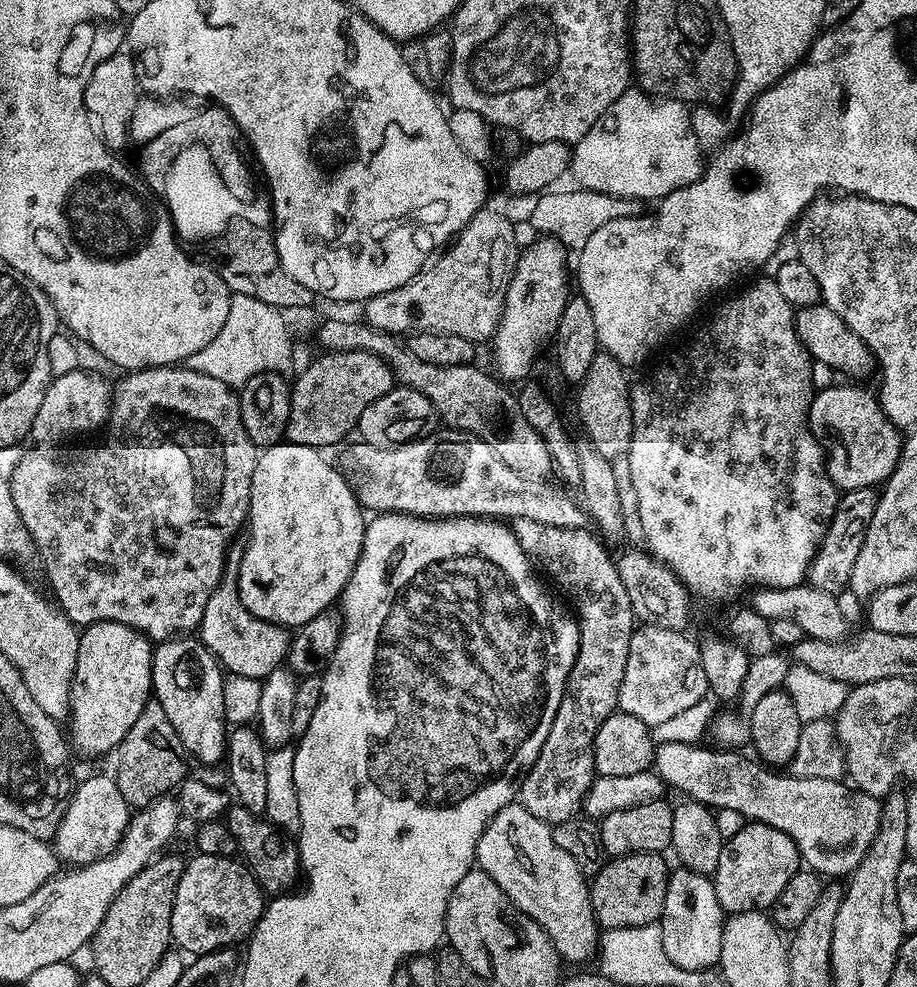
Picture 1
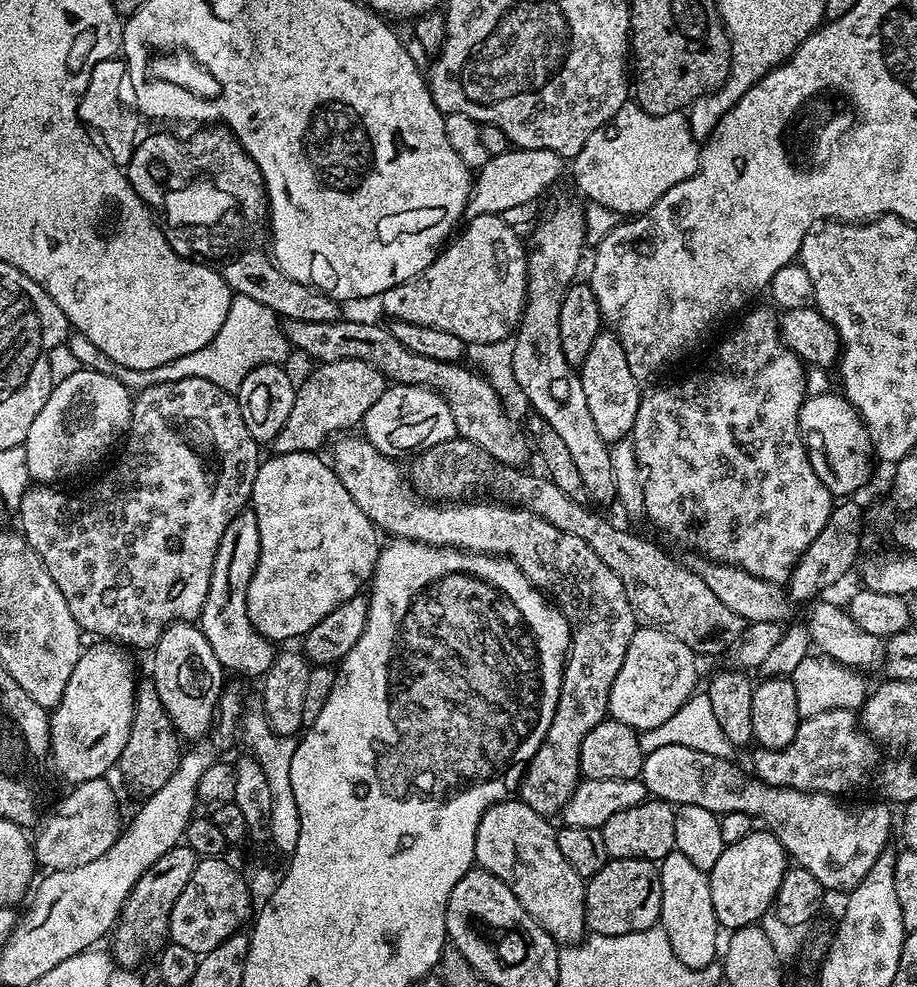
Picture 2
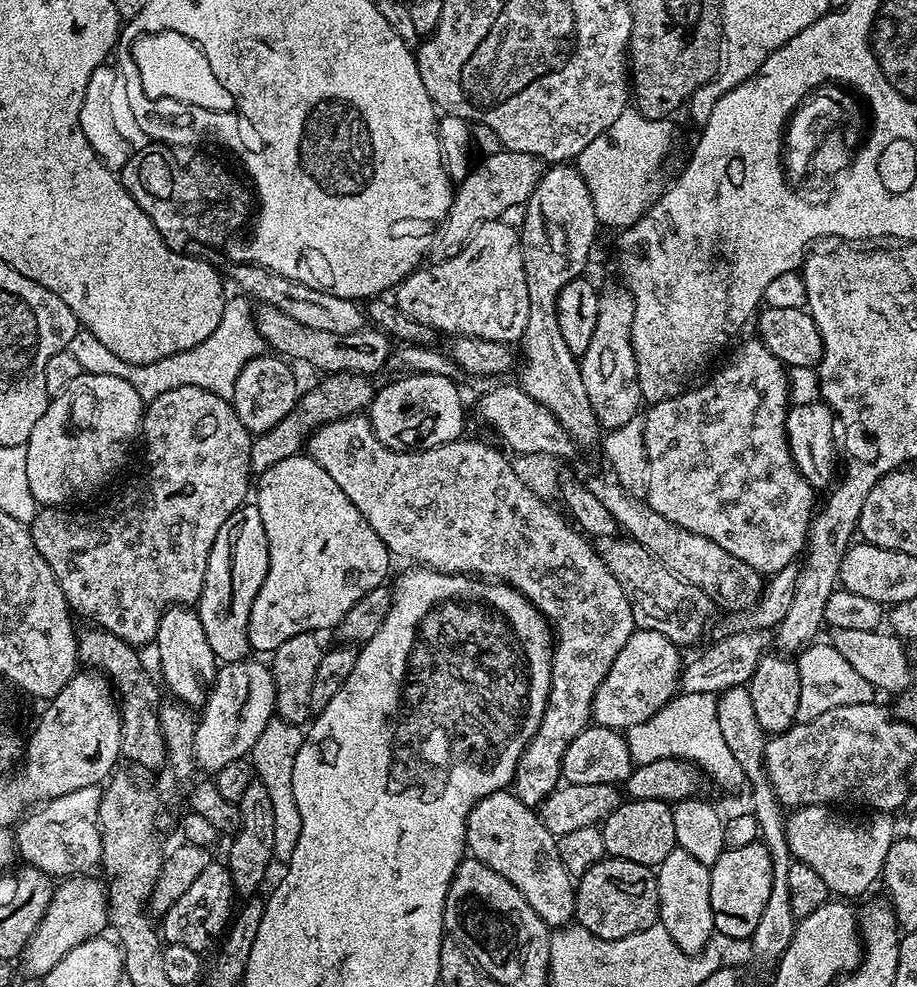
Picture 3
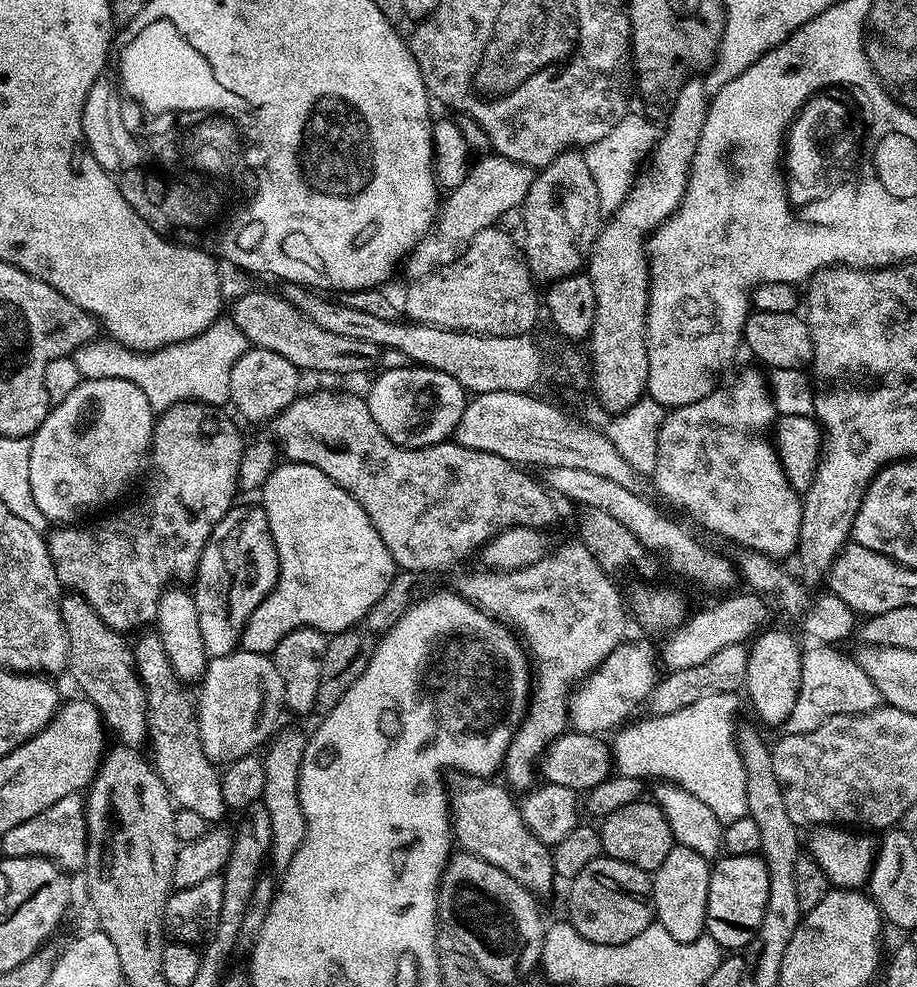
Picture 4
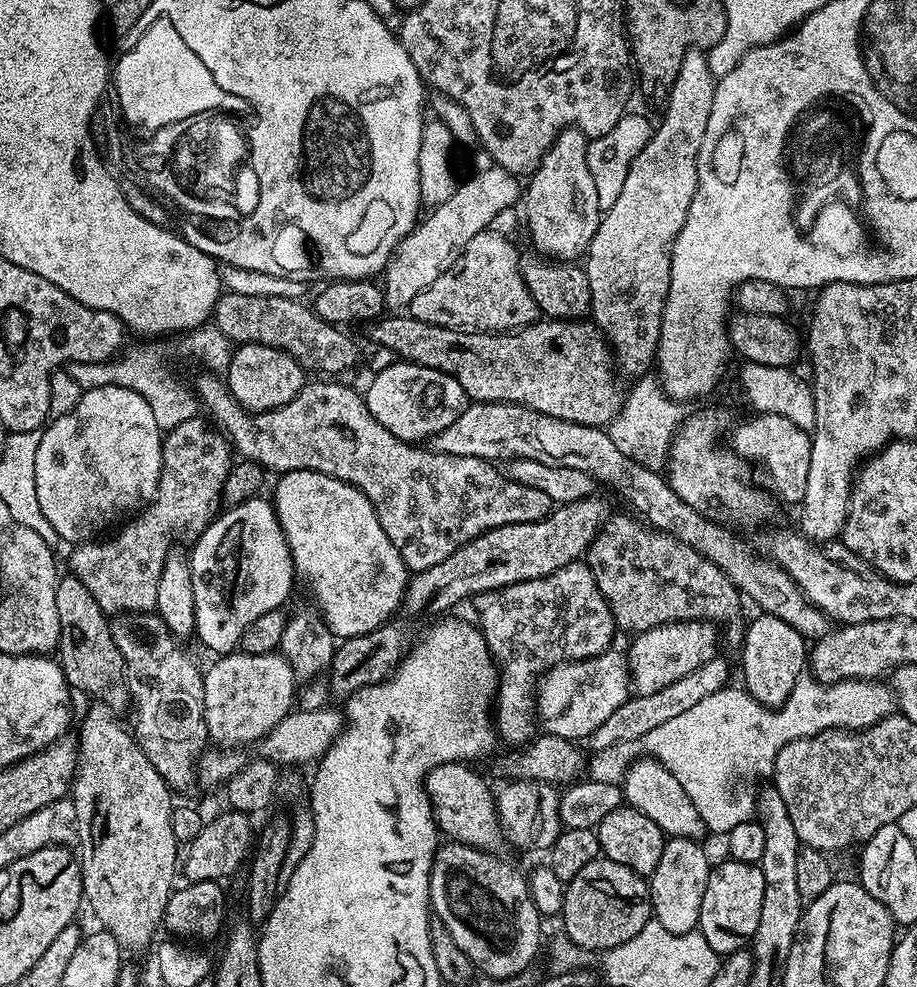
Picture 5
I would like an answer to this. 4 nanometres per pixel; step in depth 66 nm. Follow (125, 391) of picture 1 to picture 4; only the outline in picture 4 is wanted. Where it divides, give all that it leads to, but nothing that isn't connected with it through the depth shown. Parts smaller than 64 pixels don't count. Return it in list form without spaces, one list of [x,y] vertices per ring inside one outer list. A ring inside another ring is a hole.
[[[183,402],[181,404],[173,404],[167,412],[163,413],[155,421],[152,429],[152,447],[150,449],[150,472],[152,468],[152,493],[145,500],[140,500],[137,504],[132,504],[129,508],[124,508],[121,512],[116,512],[113,516],[105,518],[101,524],[96,524],[93,528],[80,528],[84,526],[56,526],[53,527],[52,533],[47,533],[48,553],[52,559],[52,565],[56,571],[56,577],[60,579],[61,585],[65,589],[71,590],[75,595],[86,598],[86,602],[90,606],[94,606],[94,610],[98,614],[98,618],[102,618],[102,622],[106,622],[106,626],[110,626],[114,631],[121,634],[128,634],[131,628],[143,629],[145,626],[151,625],[156,619],[156,608],[160,604],[160,598],[164,595],[166,589],[173,582],[184,582],[180,580],[191,581],[196,575],[200,559],[204,553],[206,542],[210,538],[210,534],[214,530],[214,526],[218,526],[218,522],[222,522],[222,518],[228,515],[228,511],[234,506],[232,500],[238,496],[240,486],[240,463],[242,462],[242,454],[246,447],[246,440],[240,437],[240,432],[223,416],[223,411],[217,410],[215,407],[199,402]]]

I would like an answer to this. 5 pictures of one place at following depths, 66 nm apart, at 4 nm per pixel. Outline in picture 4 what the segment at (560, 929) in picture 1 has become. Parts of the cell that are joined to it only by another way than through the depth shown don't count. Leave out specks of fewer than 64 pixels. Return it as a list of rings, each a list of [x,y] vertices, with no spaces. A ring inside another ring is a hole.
[[[472,782],[469,788],[453,795],[450,800],[450,815],[454,821],[454,840],[465,852],[482,857],[506,874],[510,874],[521,886],[533,894],[548,892],[552,880],[557,879],[556,867],[552,865],[549,845],[543,844],[524,823],[523,811],[512,799],[513,793],[503,783]]]

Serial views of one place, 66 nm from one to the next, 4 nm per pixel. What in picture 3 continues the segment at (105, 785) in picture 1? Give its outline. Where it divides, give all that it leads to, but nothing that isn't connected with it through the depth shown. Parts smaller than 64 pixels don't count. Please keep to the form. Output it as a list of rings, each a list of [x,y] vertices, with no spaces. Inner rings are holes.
[[[82,786],[82,790],[74,790],[74,794],[62,794],[62,798],[54,798],[43,806],[37,807],[31,814],[25,815],[15,825],[14,835],[16,851],[19,859],[31,867],[45,872],[53,878],[77,877],[87,873],[87,868],[96,868],[102,854],[102,838],[100,837],[100,794],[97,786]]]

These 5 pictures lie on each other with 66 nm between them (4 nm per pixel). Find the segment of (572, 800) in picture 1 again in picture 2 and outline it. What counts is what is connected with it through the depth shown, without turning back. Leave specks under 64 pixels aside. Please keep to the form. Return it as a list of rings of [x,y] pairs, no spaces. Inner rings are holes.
[[[341,435],[331,448],[330,463],[336,476],[342,486],[346,486],[350,498],[358,502],[362,514],[369,516],[381,533],[389,532],[389,537],[398,540],[434,544],[437,548],[505,555],[536,588],[552,597],[566,618],[571,642],[558,706],[542,746],[538,746],[534,758],[528,761],[524,777],[518,782],[518,798],[530,806],[530,810],[545,818],[552,818],[555,812],[557,815],[582,779],[582,738],[608,716],[610,686],[614,686],[614,678],[618,670],[622,670],[622,658],[638,627],[621,579],[584,539],[550,526],[550,522],[527,508],[508,502],[487,504],[484,500],[477,504],[425,500],[406,479],[405,473],[404,476],[400,473],[399,466],[392,461],[395,459],[387,452],[378,451],[363,435]]]

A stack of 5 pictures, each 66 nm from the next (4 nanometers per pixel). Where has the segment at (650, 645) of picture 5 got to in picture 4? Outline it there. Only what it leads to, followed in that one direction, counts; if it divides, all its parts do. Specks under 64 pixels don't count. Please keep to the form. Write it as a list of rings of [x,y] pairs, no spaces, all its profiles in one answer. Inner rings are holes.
[[[729,595],[727,598],[717,599],[720,601],[713,608],[704,608],[701,612],[693,611],[684,623],[671,629],[663,637],[664,645],[658,648],[659,663],[663,667],[665,664],[668,672],[686,670],[690,666],[702,666],[702,662],[706,662],[710,654],[718,654],[718,650],[726,650],[726,646],[751,641],[769,623],[768,608],[761,597],[747,595]],[[728,598],[729,600],[724,600]]]

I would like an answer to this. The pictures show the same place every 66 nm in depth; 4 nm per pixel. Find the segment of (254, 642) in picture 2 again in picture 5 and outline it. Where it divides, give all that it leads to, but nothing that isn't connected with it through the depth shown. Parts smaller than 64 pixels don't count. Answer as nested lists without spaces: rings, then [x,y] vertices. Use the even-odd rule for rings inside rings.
[[[253,498],[238,506],[221,511],[216,519],[205,528],[202,535],[195,537],[190,548],[192,585],[194,586],[195,639],[200,639],[213,654],[237,651],[242,634],[262,614],[275,612],[284,600],[284,584],[292,580],[294,565],[288,540],[276,517],[271,499]]]

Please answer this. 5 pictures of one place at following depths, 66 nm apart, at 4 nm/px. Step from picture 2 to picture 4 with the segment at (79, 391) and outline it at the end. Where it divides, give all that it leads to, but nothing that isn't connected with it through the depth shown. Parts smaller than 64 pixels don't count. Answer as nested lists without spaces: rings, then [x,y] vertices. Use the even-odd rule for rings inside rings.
[[[113,380],[104,382],[99,385],[100,388],[93,394],[92,400],[88,400],[80,408],[79,391],[74,391],[65,401],[55,405],[44,417],[42,426],[36,432],[32,433],[30,439],[32,442],[32,450],[30,452],[30,487],[31,493],[34,496],[34,502],[37,503],[38,510],[44,515],[45,521],[55,522],[60,526],[68,526],[73,522],[80,522],[83,516],[88,516],[91,512],[96,512],[99,508],[104,508],[107,504],[112,504],[128,487],[132,484],[132,479],[139,474],[140,471],[145,471],[146,457],[149,455],[152,447],[152,429],[154,427],[154,413],[150,402],[146,398],[146,394],[142,394],[142,390],[138,390],[138,386],[134,386],[125,380]]]

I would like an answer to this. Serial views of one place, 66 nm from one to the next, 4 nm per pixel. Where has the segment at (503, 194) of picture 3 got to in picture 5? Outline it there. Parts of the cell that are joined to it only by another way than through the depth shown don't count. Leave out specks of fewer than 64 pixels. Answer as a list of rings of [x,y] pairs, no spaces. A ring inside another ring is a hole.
[[[493,166],[486,171],[475,171],[474,176],[468,180],[464,179],[457,185],[454,194],[446,201],[435,205],[427,216],[419,221],[411,234],[405,238],[401,244],[396,247],[392,253],[392,259],[388,261],[388,267],[383,273],[382,291],[384,294],[384,303],[389,309],[404,310],[411,305],[414,298],[418,298],[418,294],[422,294],[422,290],[426,290],[426,286],[430,286],[434,282],[438,282],[438,278],[442,278],[442,274],[446,270],[450,270],[450,266],[454,266],[454,262],[459,258],[460,251],[470,242],[470,238],[474,238],[474,234],[487,231],[491,222],[502,212],[509,211],[514,202],[519,201],[522,194],[522,188],[519,179],[504,168]]]

